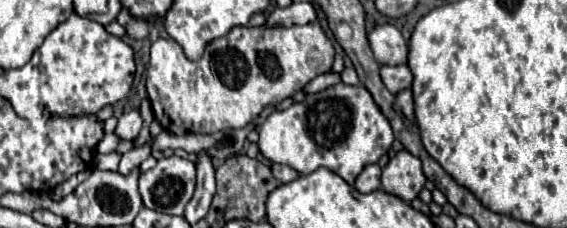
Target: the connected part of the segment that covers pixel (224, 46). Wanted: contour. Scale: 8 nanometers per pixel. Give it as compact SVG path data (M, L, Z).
M318 22L292 28L236 26L226 36L216 38L212 44L208 44L202 58L196 62L184 56L178 42L164 38L156 40L150 50L146 88L154 116L164 130L172 134L184 134L184 132L214 134L226 128L248 126L262 112L264 106L278 104L284 98L290 98L294 92L302 90L306 82L310 82L318 74L328 72L332 68L332 62L334 62L334 46Z

